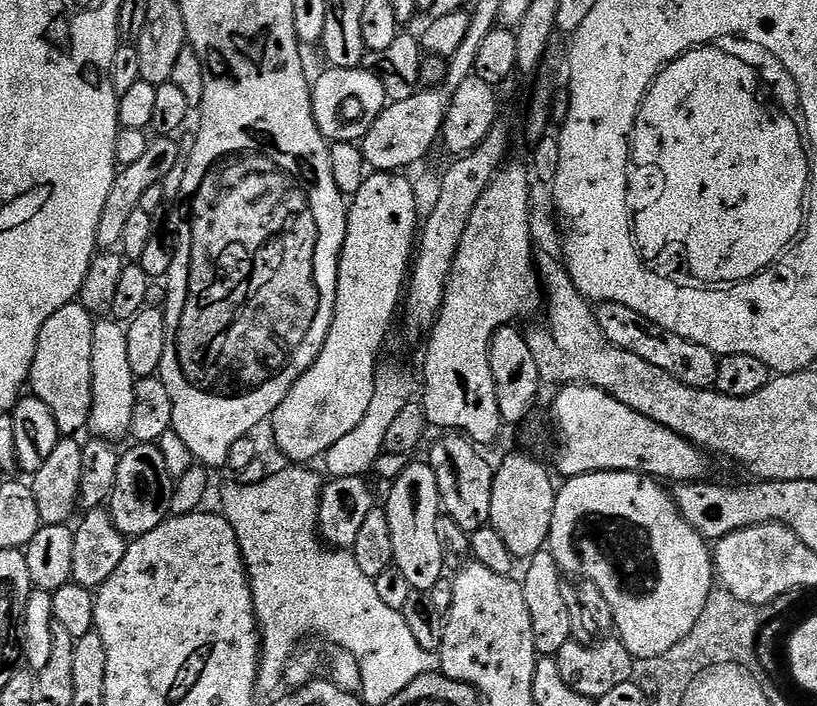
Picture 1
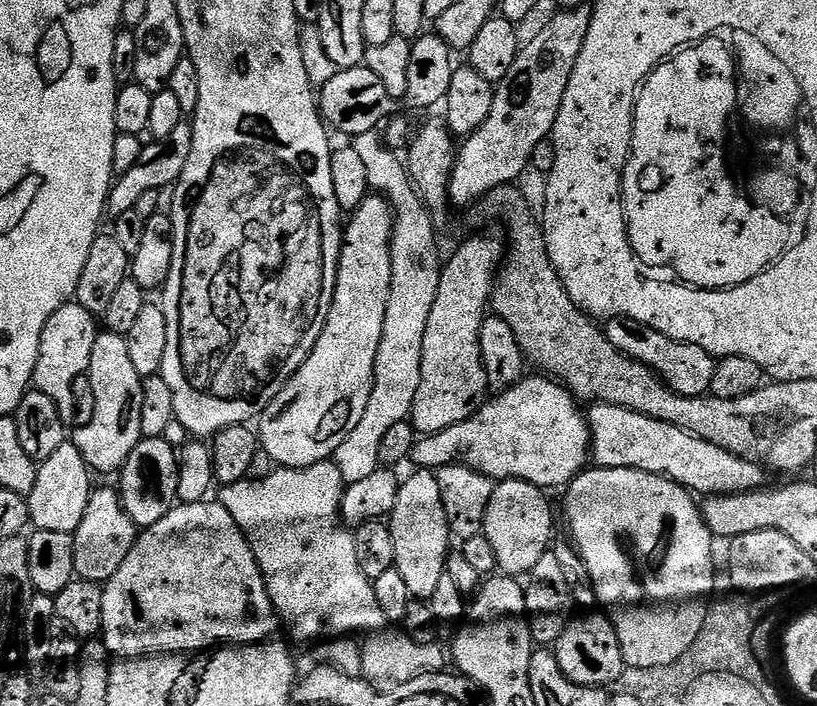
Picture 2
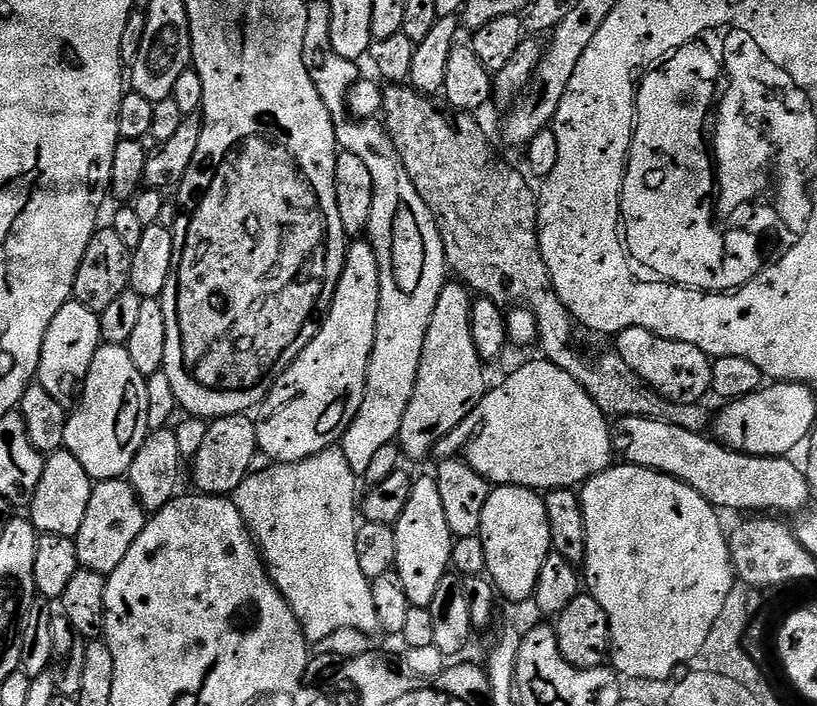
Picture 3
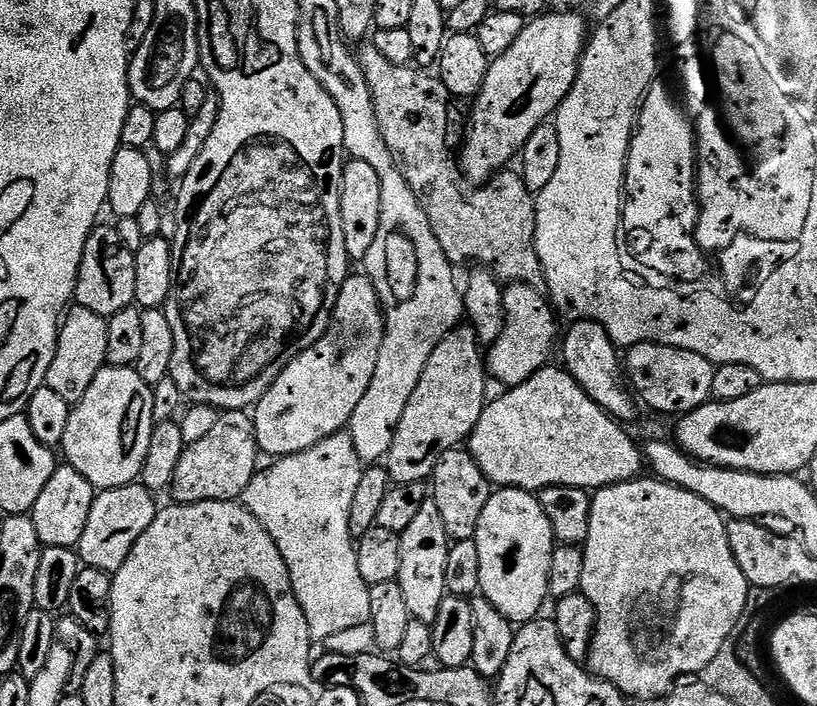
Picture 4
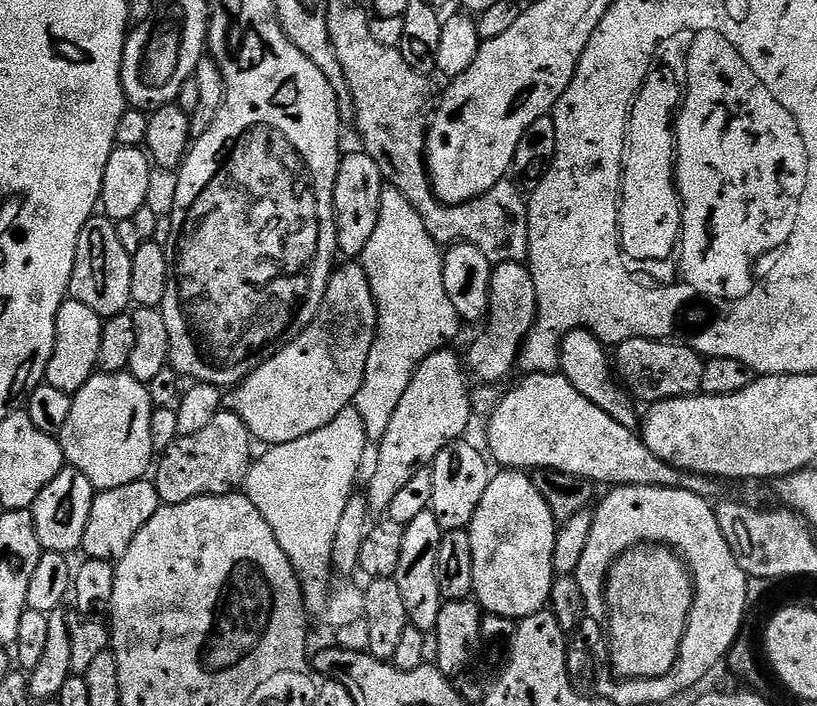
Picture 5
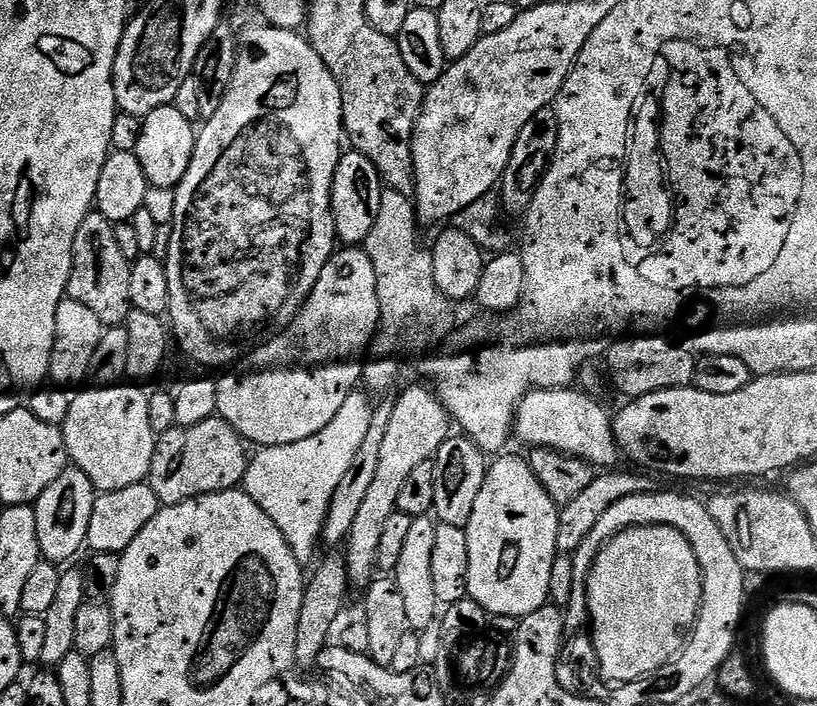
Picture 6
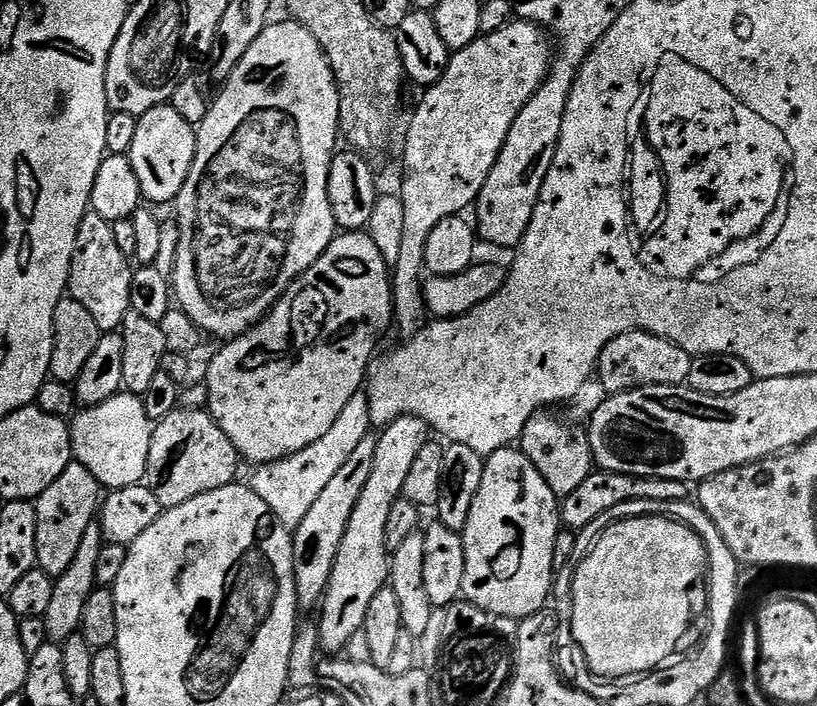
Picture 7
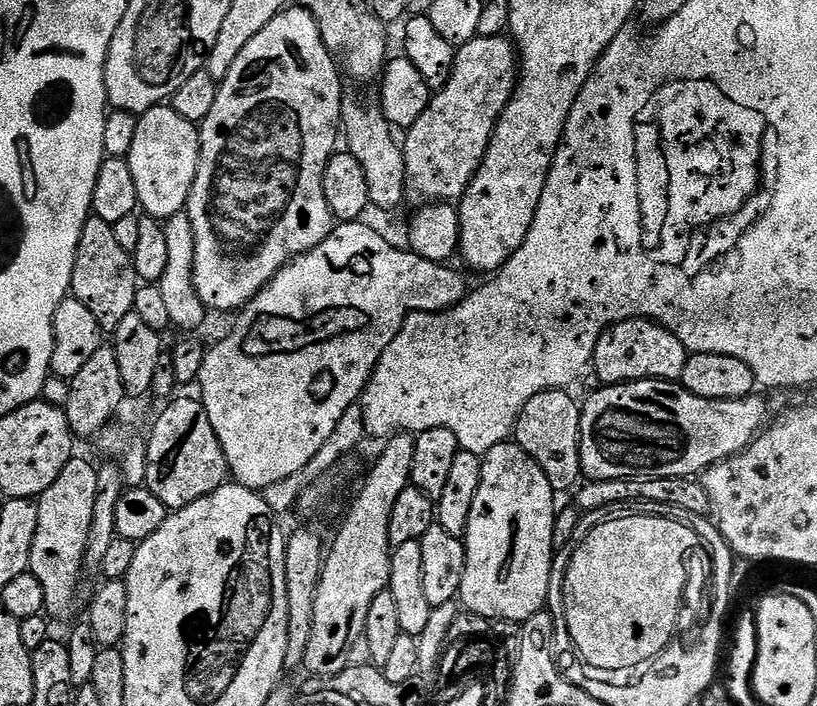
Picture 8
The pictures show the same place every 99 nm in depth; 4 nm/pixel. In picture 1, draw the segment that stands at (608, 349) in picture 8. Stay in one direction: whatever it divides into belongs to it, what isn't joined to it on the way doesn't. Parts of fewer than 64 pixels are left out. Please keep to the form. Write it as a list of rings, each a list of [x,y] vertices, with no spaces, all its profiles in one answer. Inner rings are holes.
[[[618,302],[597,303],[594,311],[596,321],[614,346],[622,350],[630,350],[630,354],[638,354],[638,358],[646,358],[650,366],[658,366],[658,370],[666,370],[678,382],[695,388],[712,388],[718,374],[718,358],[706,346],[698,346],[698,342],[690,342],[686,338],[678,338],[678,334],[670,334],[670,330],[662,330],[650,318],[644,318],[628,306],[621,306]]]

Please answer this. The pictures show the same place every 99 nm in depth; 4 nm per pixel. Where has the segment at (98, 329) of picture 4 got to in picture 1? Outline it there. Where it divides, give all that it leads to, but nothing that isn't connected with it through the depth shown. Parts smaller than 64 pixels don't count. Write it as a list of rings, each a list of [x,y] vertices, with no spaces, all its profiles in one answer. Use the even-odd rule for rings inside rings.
[[[78,302],[59,308],[42,326],[30,377],[31,395],[50,408],[57,429],[68,438],[89,427],[92,419],[92,363],[94,317]]]

